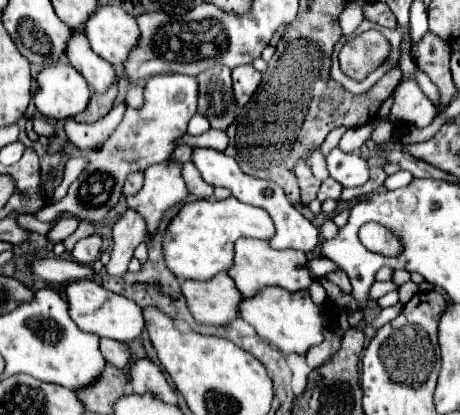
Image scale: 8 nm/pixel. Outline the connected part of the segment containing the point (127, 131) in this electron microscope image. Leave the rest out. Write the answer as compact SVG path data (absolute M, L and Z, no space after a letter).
M156 75L156 77L148 79L148 83L144 87L144 105L140 109L128 107L122 123L114 131L114 135L106 143L102 143L96 151L82 153L72 143L66 143L66 153L70 153L72 157L78 157L78 155L86 157L90 161L90 165L70 185L68 195L62 201L56 203L56 209L102 209L102 217L104 217L106 211L112 209L118 203L118 199L122 197L122 185L124 185L124 179L130 171L144 171L148 165L166 161L172 155L172 151L178 147L178 141L186 133L186 125L188 125L190 117L196 113L196 97L198 97L198 85L196 85L194 77L188 77L188 75Z

